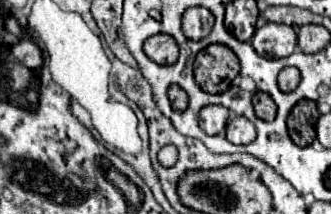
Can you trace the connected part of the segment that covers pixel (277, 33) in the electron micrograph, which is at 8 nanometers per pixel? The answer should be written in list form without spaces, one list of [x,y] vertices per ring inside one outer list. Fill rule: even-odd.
[[[266,23],[264,27],[256,29],[252,37],[252,47],[258,55],[266,57],[288,57],[294,53],[296,47],[296,33],[292,27],[282,23]]]

